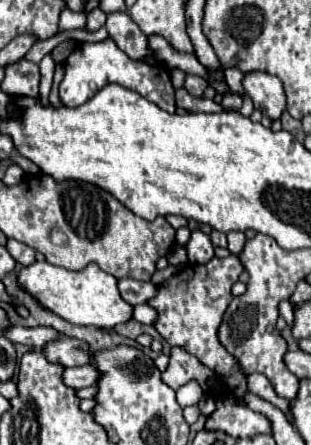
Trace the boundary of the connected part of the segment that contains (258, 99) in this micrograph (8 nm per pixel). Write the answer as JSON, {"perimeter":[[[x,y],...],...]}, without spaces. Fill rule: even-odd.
{"perimeter":[[[260,70],[246,72],[242,78],[242,86],[244,92],[252,98],[254,108],[258,108],[264,116],[270,116],[272,120],[280,118],[286,108],[286,94],[282,82],[276,76]]]}

